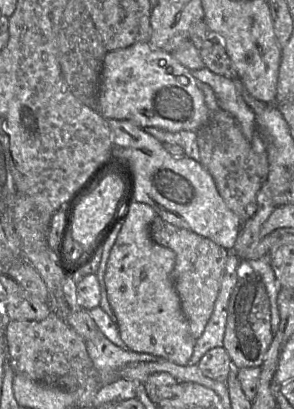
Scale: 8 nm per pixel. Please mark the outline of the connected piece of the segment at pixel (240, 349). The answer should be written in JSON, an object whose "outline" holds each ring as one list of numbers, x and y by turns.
{"outline":[[245,270,230,297,223,347,238,369,261,367,275,333,271,327,271,304,266,285,259,274]]}

